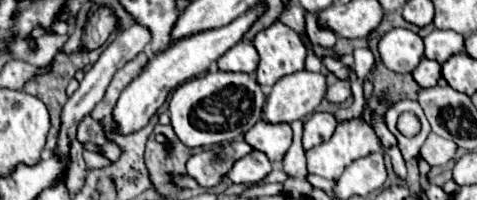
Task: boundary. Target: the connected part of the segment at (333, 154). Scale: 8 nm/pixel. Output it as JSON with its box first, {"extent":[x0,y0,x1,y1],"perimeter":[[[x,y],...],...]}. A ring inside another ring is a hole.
{"extent":[307,116,407,180],"perimeter":[[[357,116],[353,120],[339,120],[337,128],[335,128],[335,132],[333,132],[333,136],[329,140],[325,140],[319,146],[313,146],[311,150],[307,150],[307,172],[323,176],[323,178],[337,180],[351,162],[355,162],[357,158],[363,158],[363,156],[367,156],[371,152],[381,152],[381,150],[389,154],[394,172],[397,172],[399,176],[407,176],[405,162],[403,162],[403,156],[399,154],[399,150],[397,148],[385,148],[367,120],[363,120],[361,116]]]}

